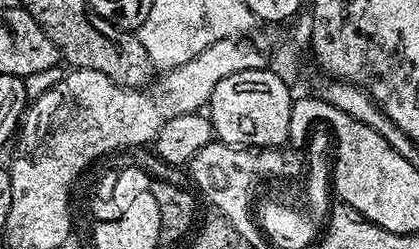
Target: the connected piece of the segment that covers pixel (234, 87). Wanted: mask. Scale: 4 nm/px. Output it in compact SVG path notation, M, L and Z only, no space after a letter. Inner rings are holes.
M273 69L249 70L248 72L236 72L236 76L224 76L224 80L220 80L220 84L216 84L216 88L212 88L212 96L208 103L208 117L210 124L214 128L217 141L228 144L229 146L244 146L247 148L282 148L287 145L290 133L288 132L288 120L292 120L292 104L295 99L290 95L291 87L284 80L280 80L280 76L274 74Z

